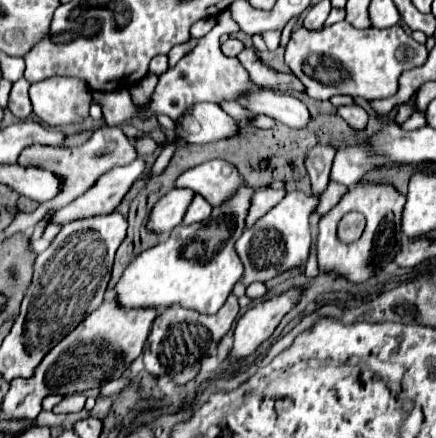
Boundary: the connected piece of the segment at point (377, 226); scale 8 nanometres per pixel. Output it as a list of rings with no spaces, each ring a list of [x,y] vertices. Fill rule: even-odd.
[[[355,185],[349,193],[333,207],[327,215],[319,221],[319,235],[317,235],[317,259],[319,271],[339,275],[349,283],[365,283],[375,275],[375,271],[383,265],[383,261],[391,259],[397,253],[399,239],[397,233],[401,231],[401,211],[405,205],[405,197],[395,191],[391,185]],[[357,211],[365,217],[367,225],[359,241],[351,245],[343,245],[337,239],[337,223],[343,215]]]

